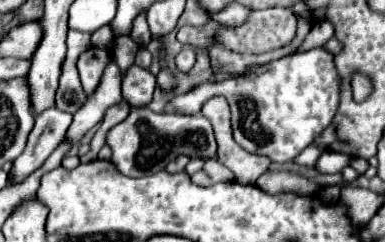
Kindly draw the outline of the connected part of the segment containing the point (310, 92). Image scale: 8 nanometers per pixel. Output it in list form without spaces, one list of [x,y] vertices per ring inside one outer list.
[[[315,47],[257,67],[253,73],[219,83],[203,83],[185,95],[173,95],[171,107],[183,115],[197,115],[209,97],[221,95],[233,113],[235,141],[249,153],[285,163],[295,159],[331,125],[337,113],[339,93],[341,77],[335,69],[335,55],[323,47]]]

